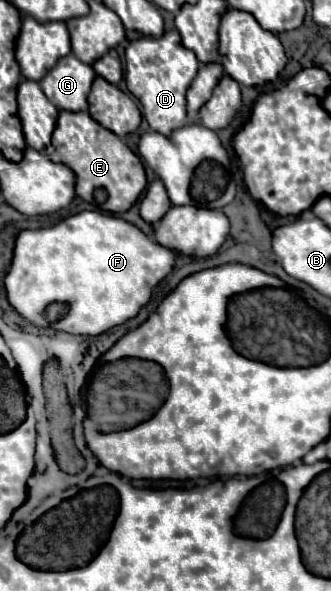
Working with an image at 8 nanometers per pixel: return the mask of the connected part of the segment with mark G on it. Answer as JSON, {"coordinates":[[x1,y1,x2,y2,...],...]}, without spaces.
{"coordinates":[[72,53,62,57,52,71,40,81,44,95,58,109,64,111,88,111,88,93,96,71,82,63]]}

